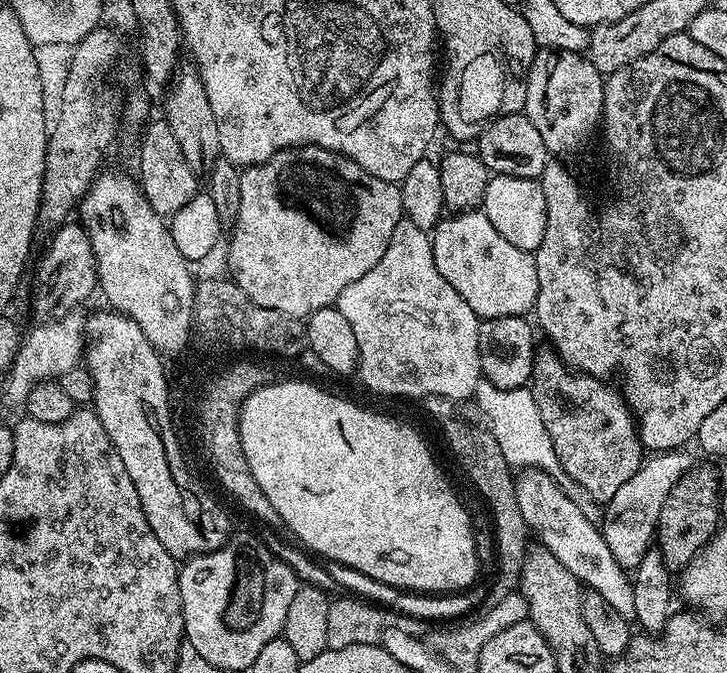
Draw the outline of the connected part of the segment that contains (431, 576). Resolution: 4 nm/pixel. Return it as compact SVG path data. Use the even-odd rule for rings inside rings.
M280 380L260 385L244 399L240 407L240 441L246 454L246 462L250 466L250 474L254 474L254 482L262 486L262 494L270 498L270 506L278 514L280 524L288 527L306 547L317 552L325 561L333 560L352 567L378 582L389 584L403 590L411 590L421 594L459 593L470 589L477 583L476 578L476 536L472 533L472 520L464 509L462 501L456 497L450 481L444 477L442 469L436 465L424 436L416 428L408 424L399 424L380 412L367 412L359 408L352 400L343 400L308 380Z

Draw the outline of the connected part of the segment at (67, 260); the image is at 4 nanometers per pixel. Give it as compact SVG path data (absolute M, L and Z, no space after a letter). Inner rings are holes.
M69 222L63 225L60 229L51 233L48 244L48 249L44 252L44 257L40 260L40 269L36 272L36 312L40 318L48 320L61 320L68 313L77 311L83 300L88 300L92 296L92 291L95 293L98 288L96 279L96 255L90 246L90 238L87 232L79 223Z

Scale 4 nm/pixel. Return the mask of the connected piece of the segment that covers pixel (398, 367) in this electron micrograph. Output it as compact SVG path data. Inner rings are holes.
M403 219L398 222L398 226L394 226L390 246L386 246L386 254L382 254L382 258L378 258L378 266L366 270L366 274L362 274L362 278L358 278L358 282L350 282L350 286L346 286L346 290L342 290L342 294L338 294L334 306L340 311L342 318L346 318L346 322L350 322L350 327L354 329L354 338L358 342L358 354L360 355L358 377L360 376L361 382L370 391L377 392L380 396L417 396L417 398L441 396L457 402L468 402L475 397L476 387L482 379L480 343L478 342L481 317L476 316L474 310L470 310L470 306L466 306L466 302L462 302L462 294L458 294L458 290L454 290L454 286L450 286L450 282L446 282L446 278L442 278L442 274L438 274L438 266L434 266L431 235L427 231L419 229L418 226L414 226L414 222Z

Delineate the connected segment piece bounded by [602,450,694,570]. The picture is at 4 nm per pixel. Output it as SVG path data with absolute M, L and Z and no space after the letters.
M673 450L649 455L641 463L634 478L630 478L630 482L622 482L622 486L618 486L618 494L614 494L614 498L606 501L605 508L608 509L604 512L602 533L610 548L610 554L617 559L618 566L622 569L635 570L638 562L642 562L642 554L646 554L649 548L653 547L662 502L666 502L678 478L682 478L692 467L694 467L694 459L692 460L688 450Z

